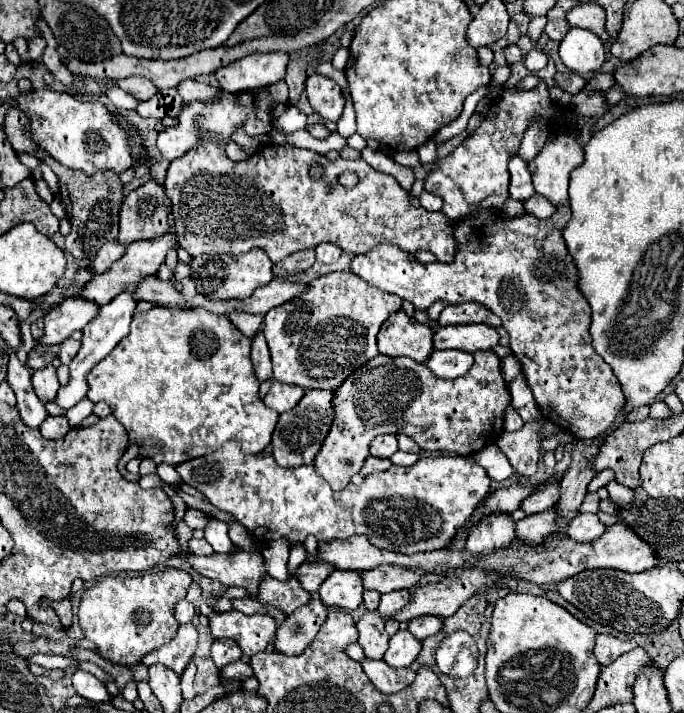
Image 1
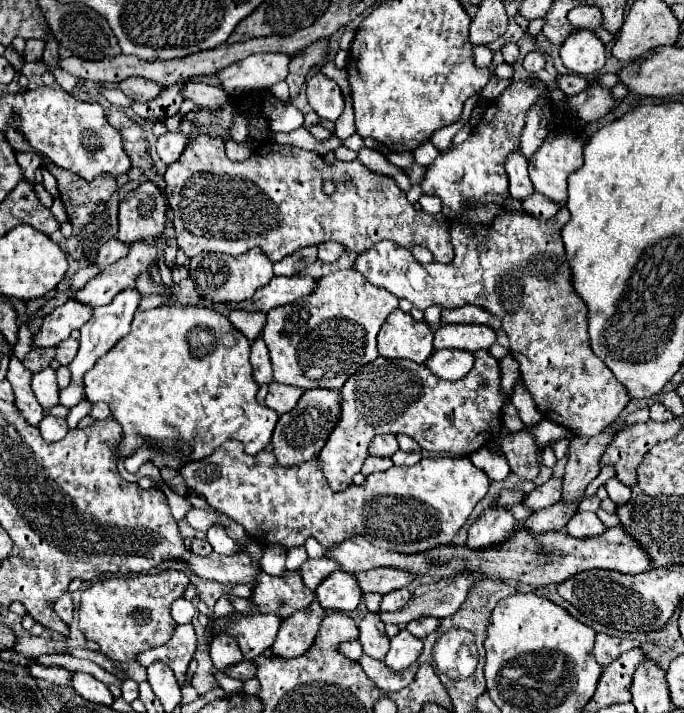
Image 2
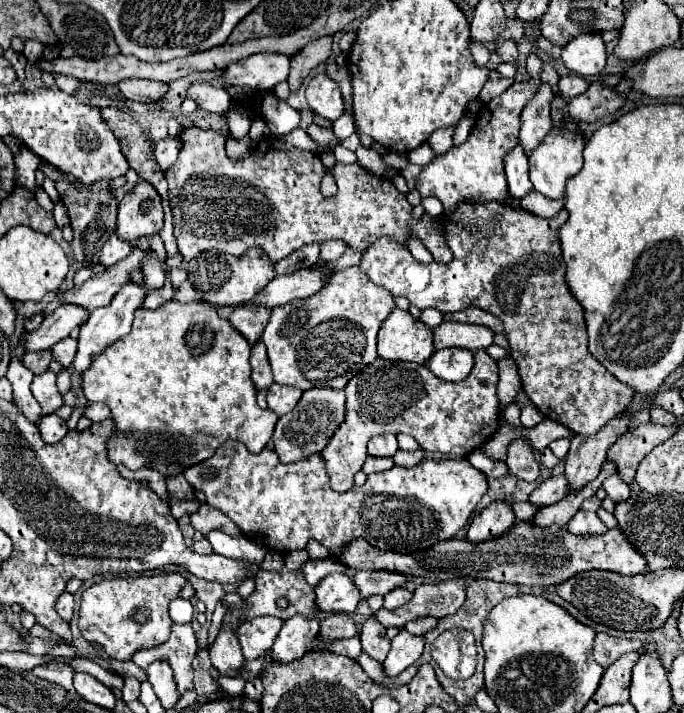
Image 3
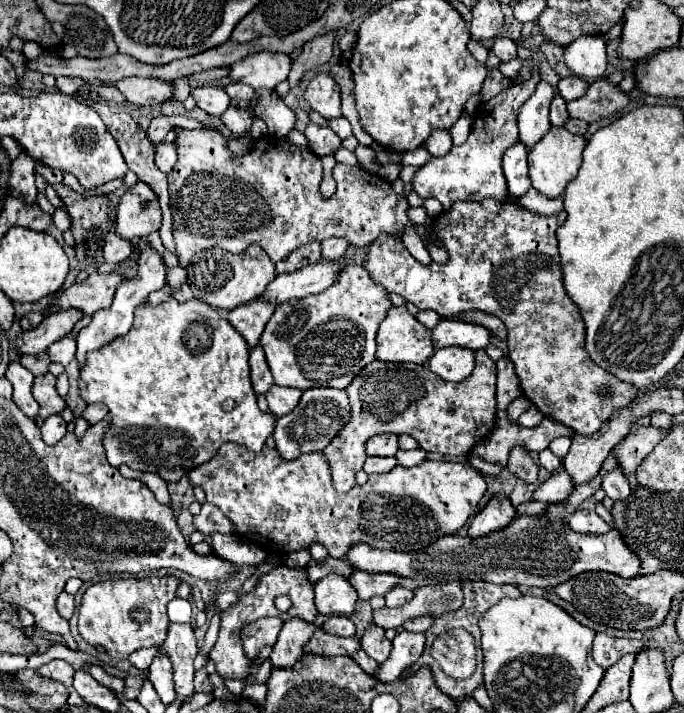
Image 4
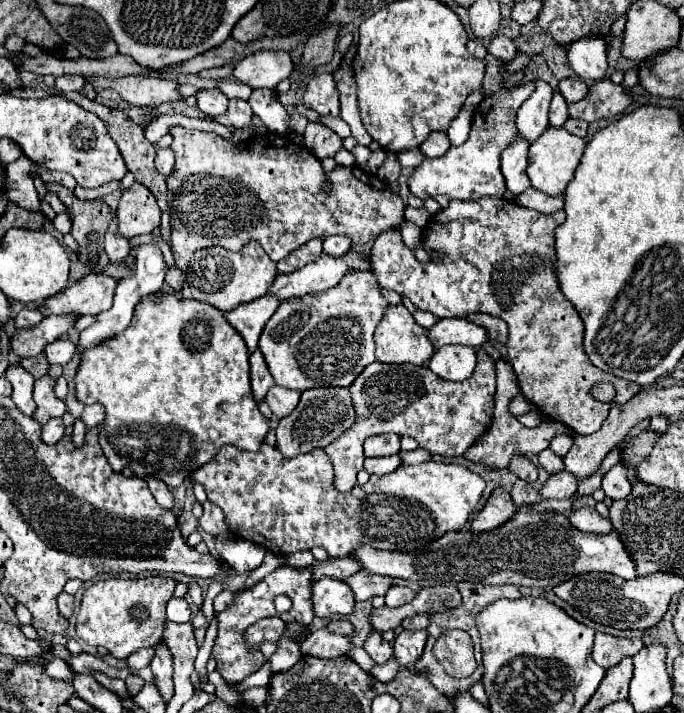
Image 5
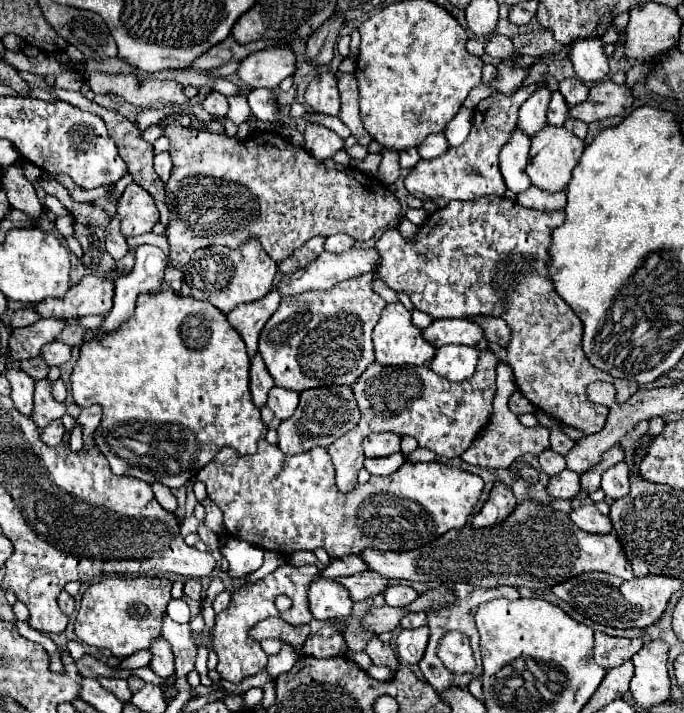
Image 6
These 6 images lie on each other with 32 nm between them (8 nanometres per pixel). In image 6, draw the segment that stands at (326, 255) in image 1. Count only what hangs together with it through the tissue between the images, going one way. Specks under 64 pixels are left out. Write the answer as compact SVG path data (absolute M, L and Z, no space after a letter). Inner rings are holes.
M334 234L334 236L328 236L326 238L326 244L324 244L324 248L328 250L328 252L334 252L330 246L334 244L334 250L338 252L344 252L344 250L348 250L348 248L352 248L354 244L356 244L356 240L352 240L352 236L348 236L348 234Z

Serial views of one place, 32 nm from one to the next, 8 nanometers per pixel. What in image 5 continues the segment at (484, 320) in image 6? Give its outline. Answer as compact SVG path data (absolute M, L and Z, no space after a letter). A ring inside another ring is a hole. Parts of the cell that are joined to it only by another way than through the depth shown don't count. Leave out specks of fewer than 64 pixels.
M470 314L466 320L476 322L482 328L486 328L488 340L496 340L500 344L506 344L506 340L508 340L508 328L506 328L504 320L500 320L496 316L488 316L488 314Z

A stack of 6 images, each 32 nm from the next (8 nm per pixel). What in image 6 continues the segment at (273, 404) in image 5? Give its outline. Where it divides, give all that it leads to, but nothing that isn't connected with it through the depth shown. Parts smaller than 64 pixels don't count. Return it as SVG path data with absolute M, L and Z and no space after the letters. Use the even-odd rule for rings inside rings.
M274 386L268 394L268 404L266 406L274 412L274 416L278 420L288 420L298 406L298 394L292 392L292 390L284 390L284 388Z

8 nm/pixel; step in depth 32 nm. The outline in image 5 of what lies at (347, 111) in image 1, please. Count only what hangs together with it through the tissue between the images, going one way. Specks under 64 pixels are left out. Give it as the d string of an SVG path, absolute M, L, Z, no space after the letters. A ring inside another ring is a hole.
M320 116L320 122L324 122L330 130L334 130L340 138L348 138L350 136L350 126L342 120L342 118L330 118L330 116Z

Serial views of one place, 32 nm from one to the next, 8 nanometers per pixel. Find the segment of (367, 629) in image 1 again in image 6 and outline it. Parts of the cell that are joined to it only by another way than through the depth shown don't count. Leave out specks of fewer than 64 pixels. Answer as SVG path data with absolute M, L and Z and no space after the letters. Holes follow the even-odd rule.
M374 636L374 638L370 640L370 644L368 644L368 648L366 648L366 654L372 658L372 662L374 662L376 666L386 666L386 668L390 668L392 676L396 674L400 662L396 660L394 650L392 650L388 644L382 644L382 642L378 640L378 636Z

